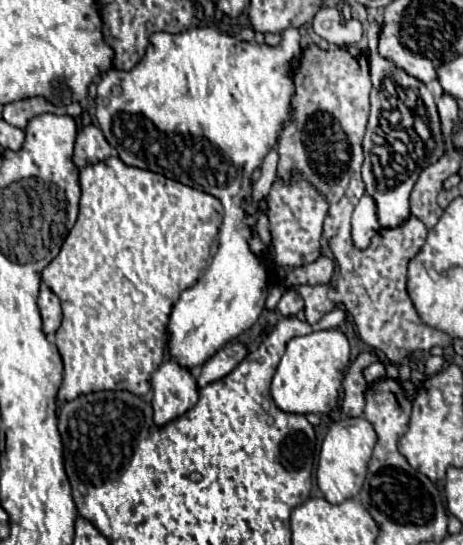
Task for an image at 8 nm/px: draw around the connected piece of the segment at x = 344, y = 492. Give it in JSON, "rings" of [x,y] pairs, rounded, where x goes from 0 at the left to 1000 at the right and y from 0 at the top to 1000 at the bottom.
{"rings":[[[743,765],[730,776],[717,776],[717,783],[700,802],[683,864],[687,894],[708,923],[730,927],[778,905],[808,817],[812,817],[812,791],[786,765]]]}

